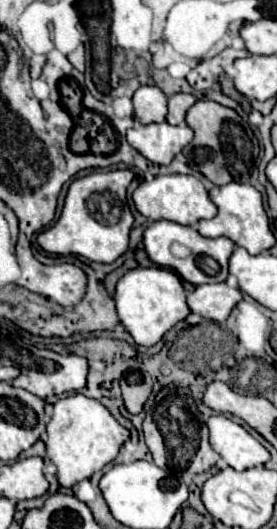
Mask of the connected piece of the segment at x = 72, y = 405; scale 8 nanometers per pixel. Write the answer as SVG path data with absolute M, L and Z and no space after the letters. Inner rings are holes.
M72 394L68 398L58 400L48 422L46 452L58 468L56 476L60 486L72 488L74 484L88 480L94 472L102 470L118 456L118 450L128 438L130 432L124 426L120 426L116 418L98 400L86 398L84 394Z

